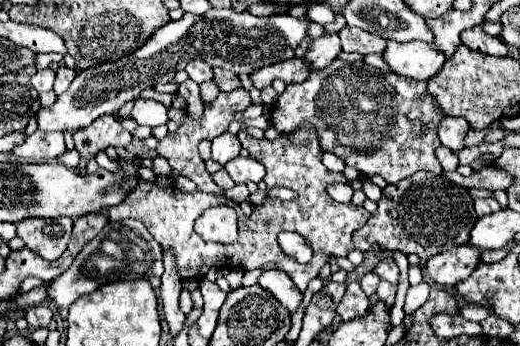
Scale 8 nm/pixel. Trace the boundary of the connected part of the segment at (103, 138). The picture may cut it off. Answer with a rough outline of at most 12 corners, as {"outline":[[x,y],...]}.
{"outline":[[115,115],[73,133],[79,167],[107,147],[127,147],[131,133]]}

